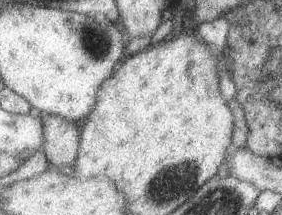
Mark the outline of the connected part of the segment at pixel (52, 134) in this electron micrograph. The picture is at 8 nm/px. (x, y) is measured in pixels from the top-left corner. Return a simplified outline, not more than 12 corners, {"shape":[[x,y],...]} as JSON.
{"shape":[[44,117],[45,151],[55,170],[79,162],[84,124]]}

